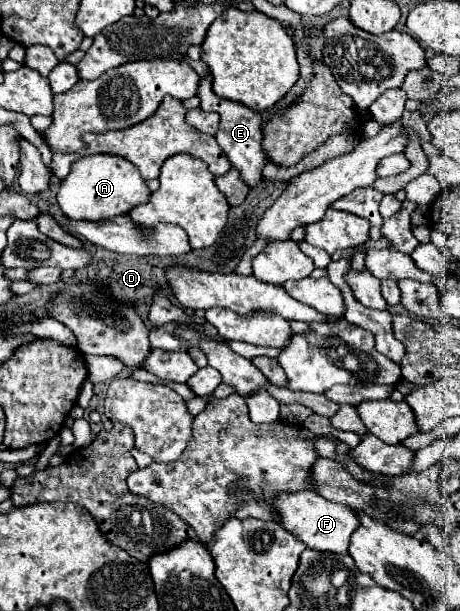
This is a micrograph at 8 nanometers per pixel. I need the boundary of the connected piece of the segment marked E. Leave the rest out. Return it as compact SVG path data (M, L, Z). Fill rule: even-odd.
M209 71L201 79L197 95L201 99L201 109L203 111L215 111L215 113L221 115L221 123L219 123L219 131L217 131L215 139L221 145L221 149L225 151L225 155L231 161L231 165L239 167L239 173L243 175L243 181L249 187L255 187L255 183L259 183L259 179L263 179L261 169L265 165L265 155L263 155L263 149L261 149L261 141L263 141L263 133L261 133L263 115L257 113L257 111L251 111L249 107L245 107L241 103L233 103L233 101L217 97L213 93L213 89L211 89L211 73Z

